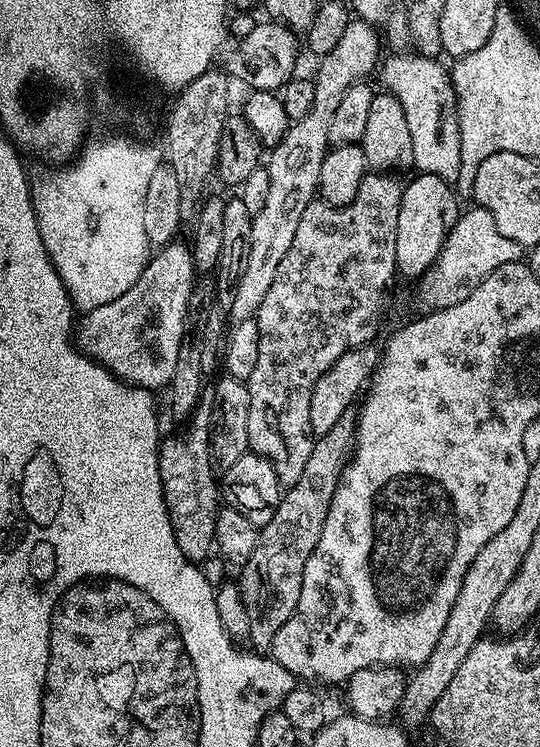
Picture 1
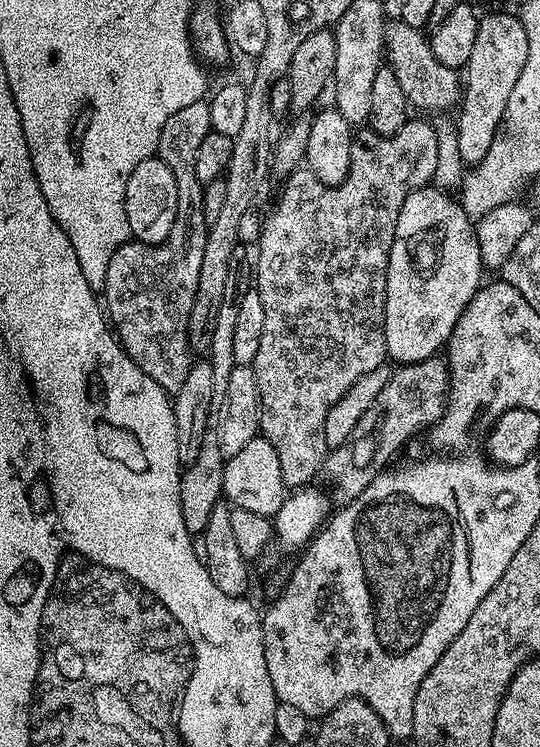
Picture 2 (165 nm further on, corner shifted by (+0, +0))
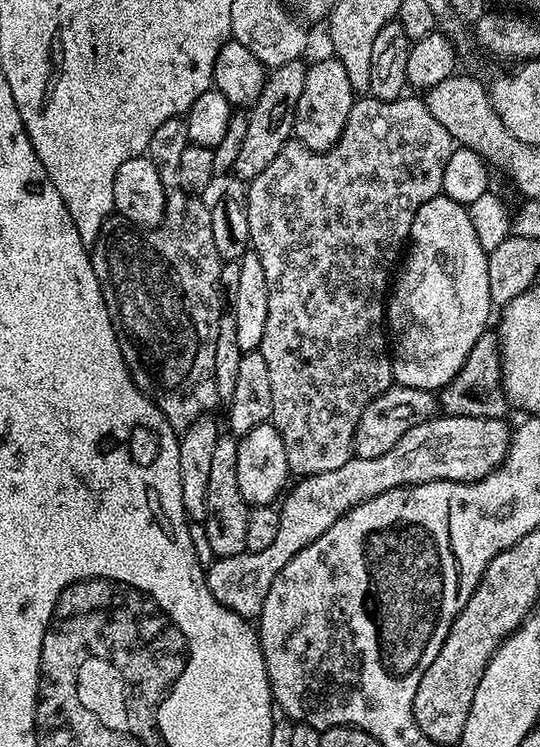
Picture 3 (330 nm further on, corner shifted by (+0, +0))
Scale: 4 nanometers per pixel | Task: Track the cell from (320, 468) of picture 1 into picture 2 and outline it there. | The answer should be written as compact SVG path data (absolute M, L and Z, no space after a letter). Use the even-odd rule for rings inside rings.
M437 354L414 364L401 364L393 371L391 380L382 386L378 398L374 398L370 410L362 414L354 434L347 444L329 451L324 458L323 479L332 480L330 500L333 505L343 506L354 502L370 482L389 467L396 451L411 438L415 432L431 429L444 417L448 409L448 361Z

